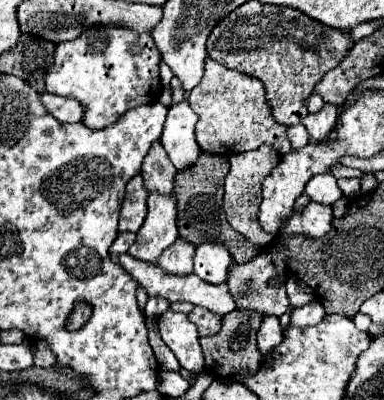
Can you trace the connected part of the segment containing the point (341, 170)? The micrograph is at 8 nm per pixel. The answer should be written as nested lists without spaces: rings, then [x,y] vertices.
[[[334,165],[328,173],[332,173],[336,179],[340,179],[340,177],[362,177],[362,175],[364,175],[362,171],[348,169],[348,167],[344,167],[344,165]]]

